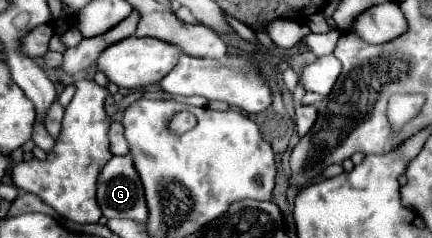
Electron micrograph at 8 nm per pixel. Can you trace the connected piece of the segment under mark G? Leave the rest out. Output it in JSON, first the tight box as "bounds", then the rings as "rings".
{"bounds":[97,153,147,221],"rings":[[[131,153],[113,157],[101,171],[99,183],[97,183],[97,201],[107,219],[121,217],[121,219],[135,219],[135,221],[147,221],[147,201],[145,201],[145,191],[141,177],[133,165]]]}

